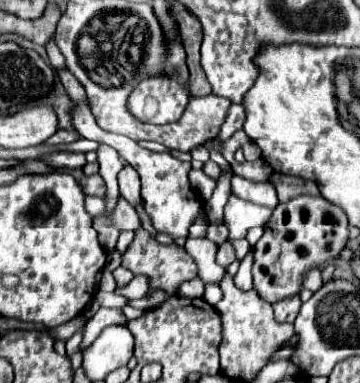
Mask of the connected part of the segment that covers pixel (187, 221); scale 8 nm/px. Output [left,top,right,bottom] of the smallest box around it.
[72,103,205,239]

